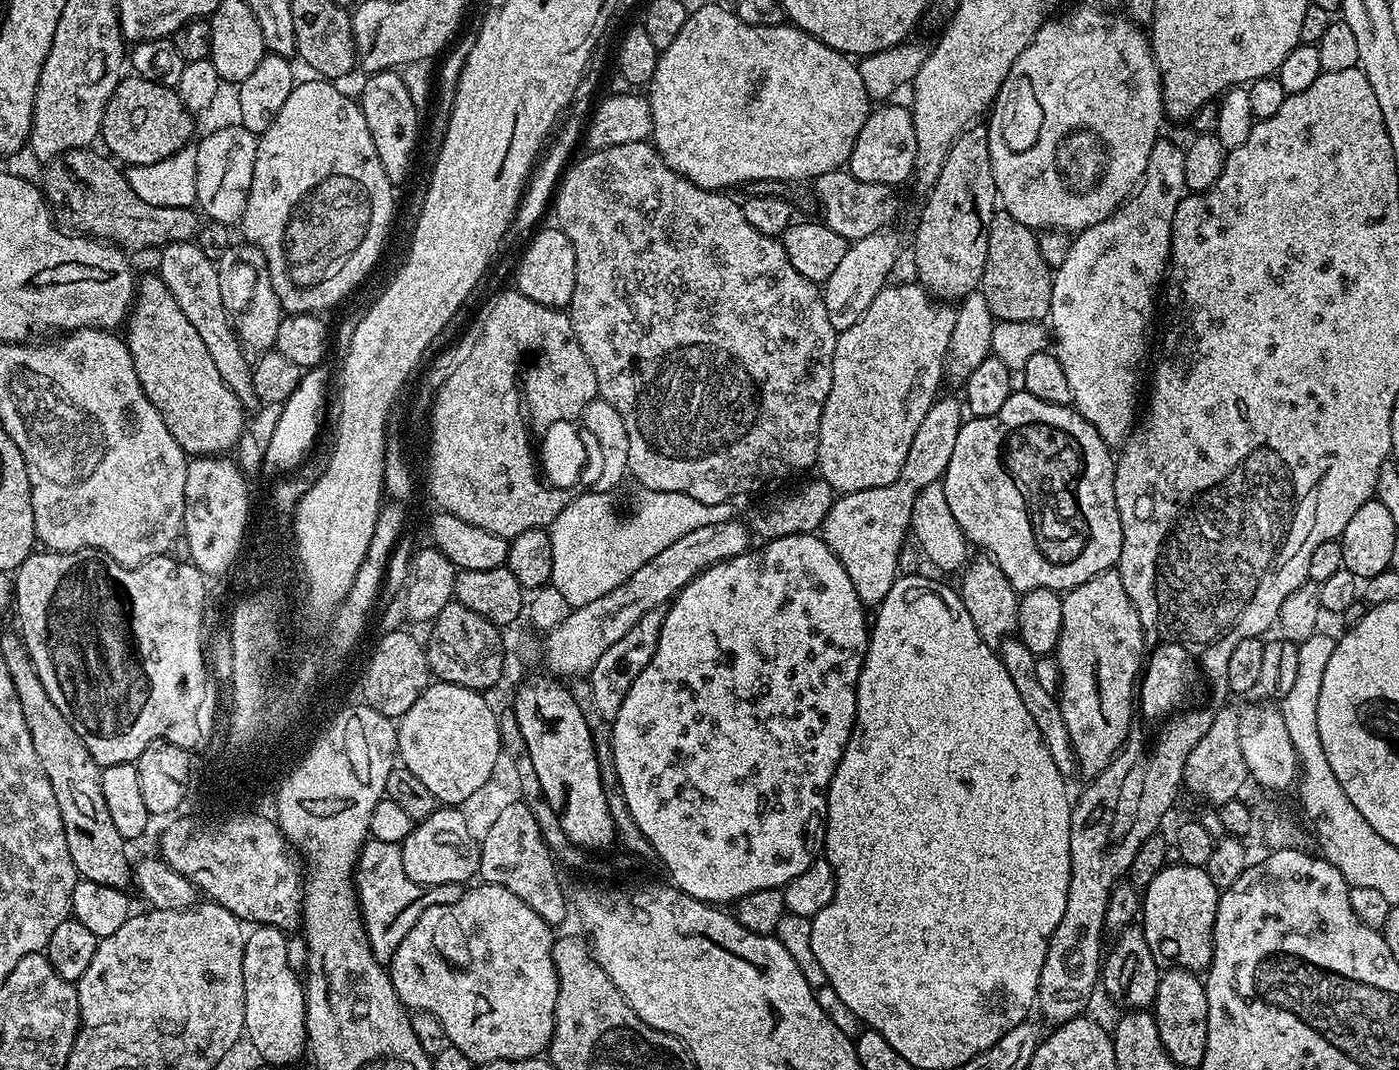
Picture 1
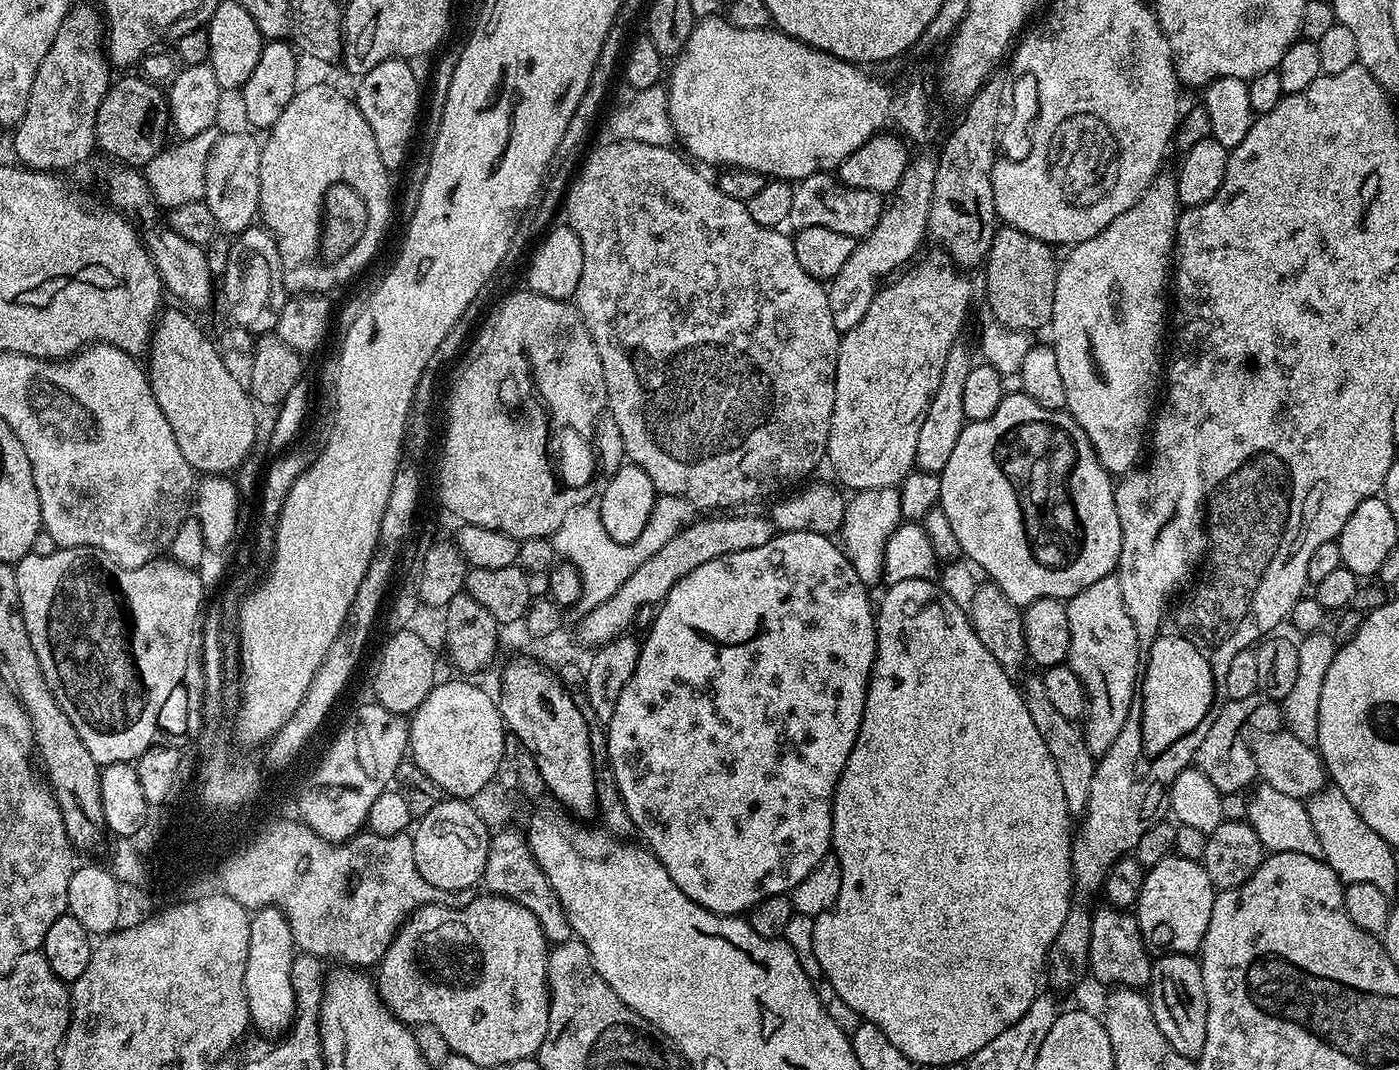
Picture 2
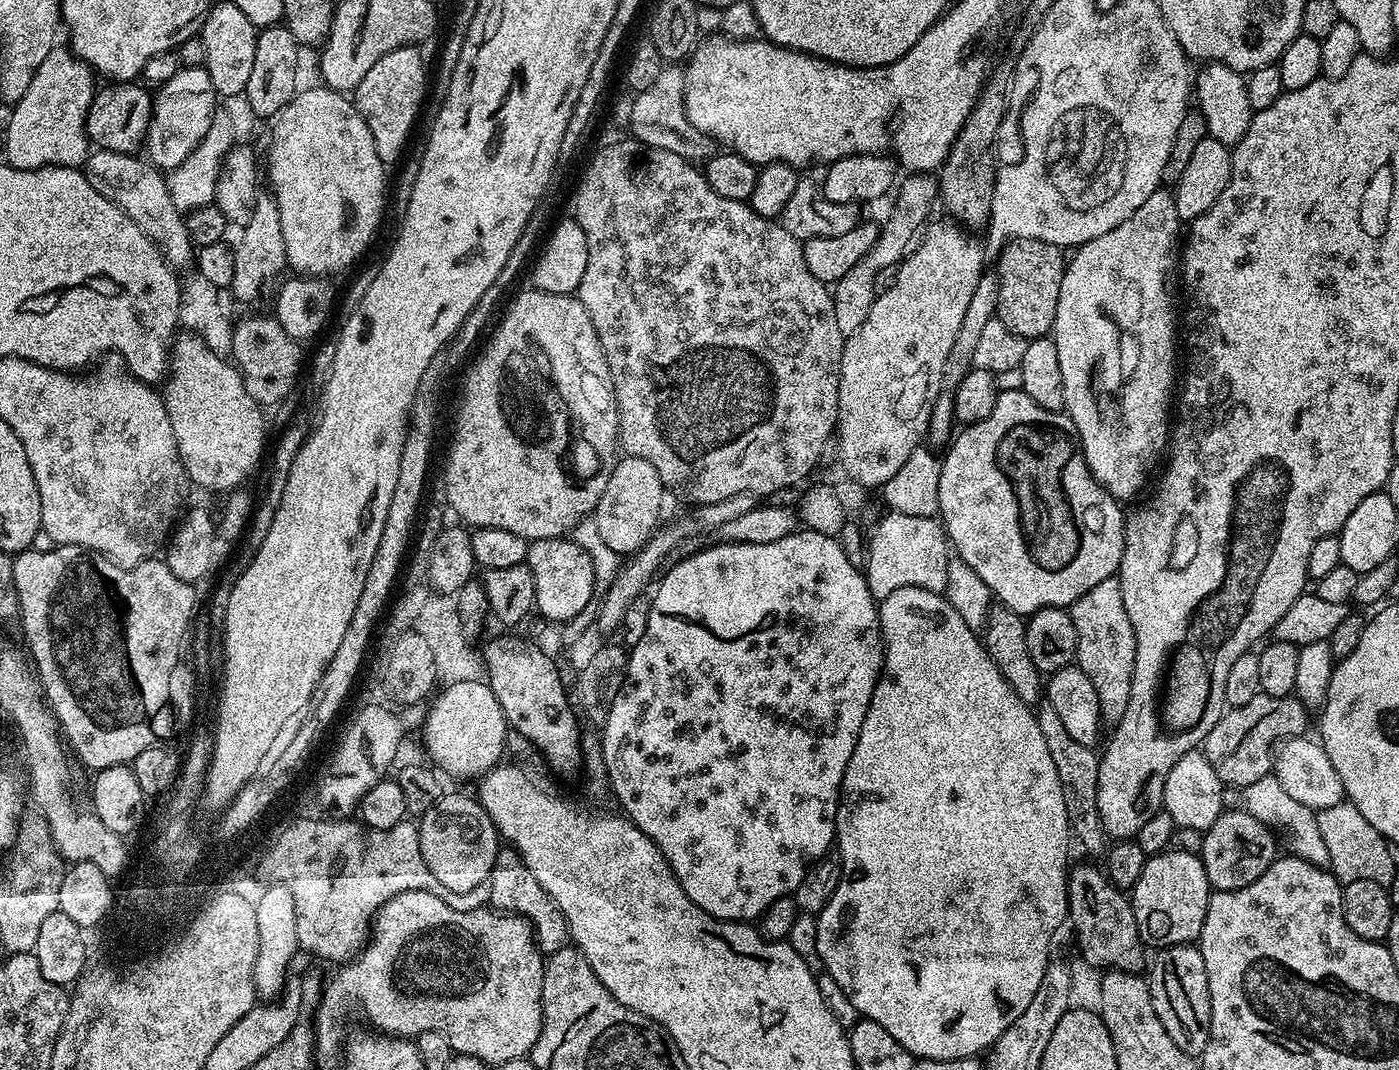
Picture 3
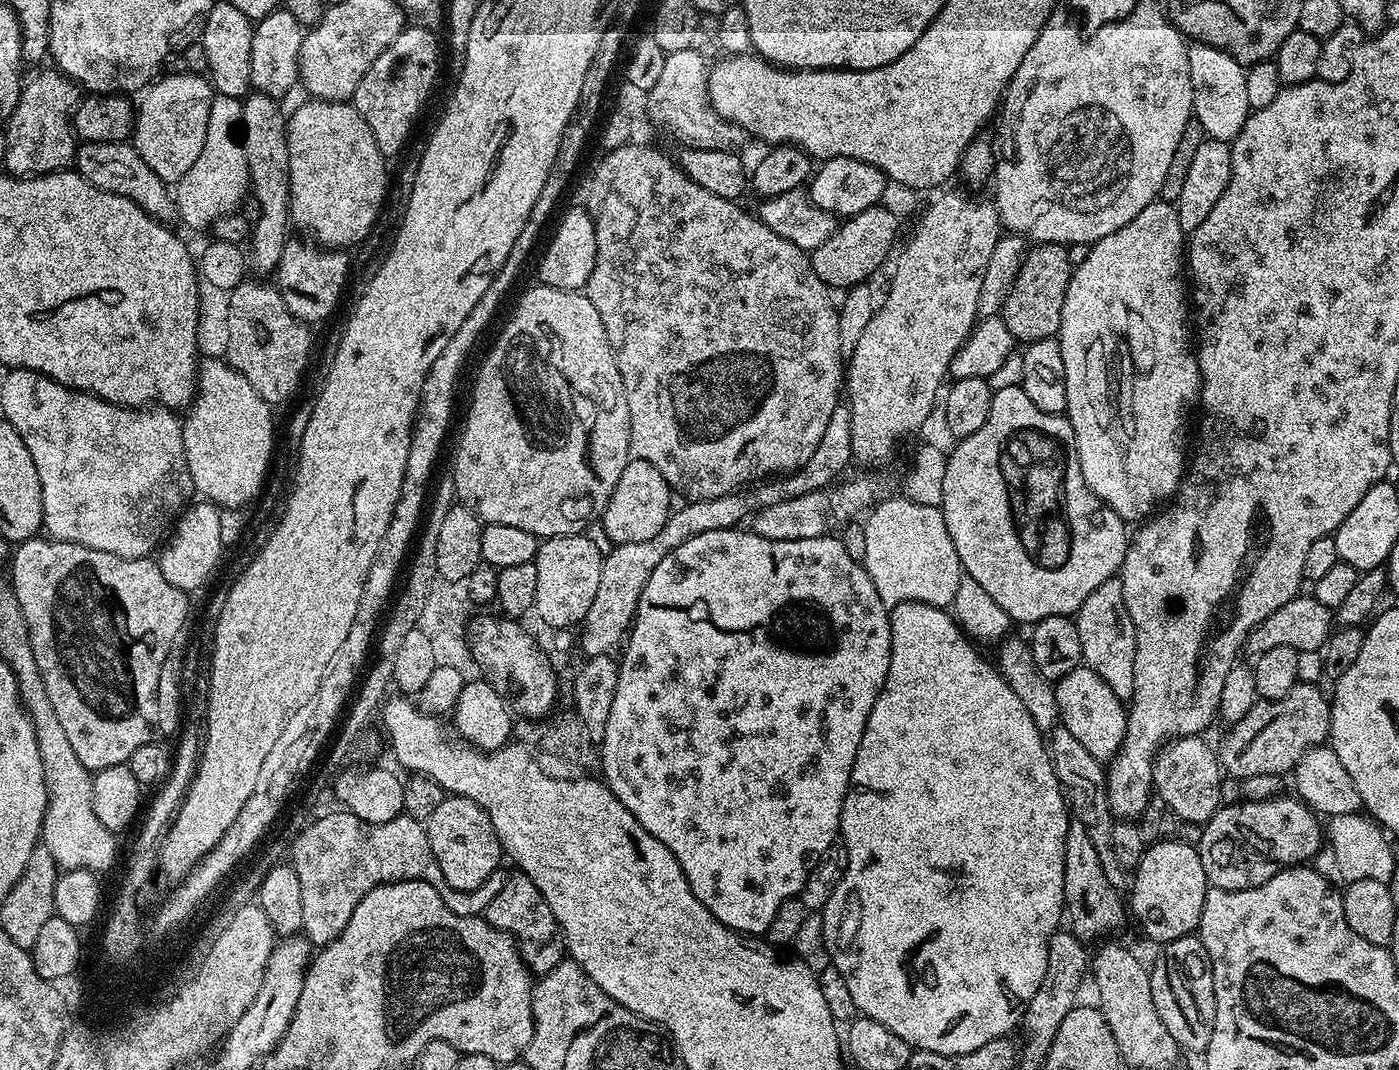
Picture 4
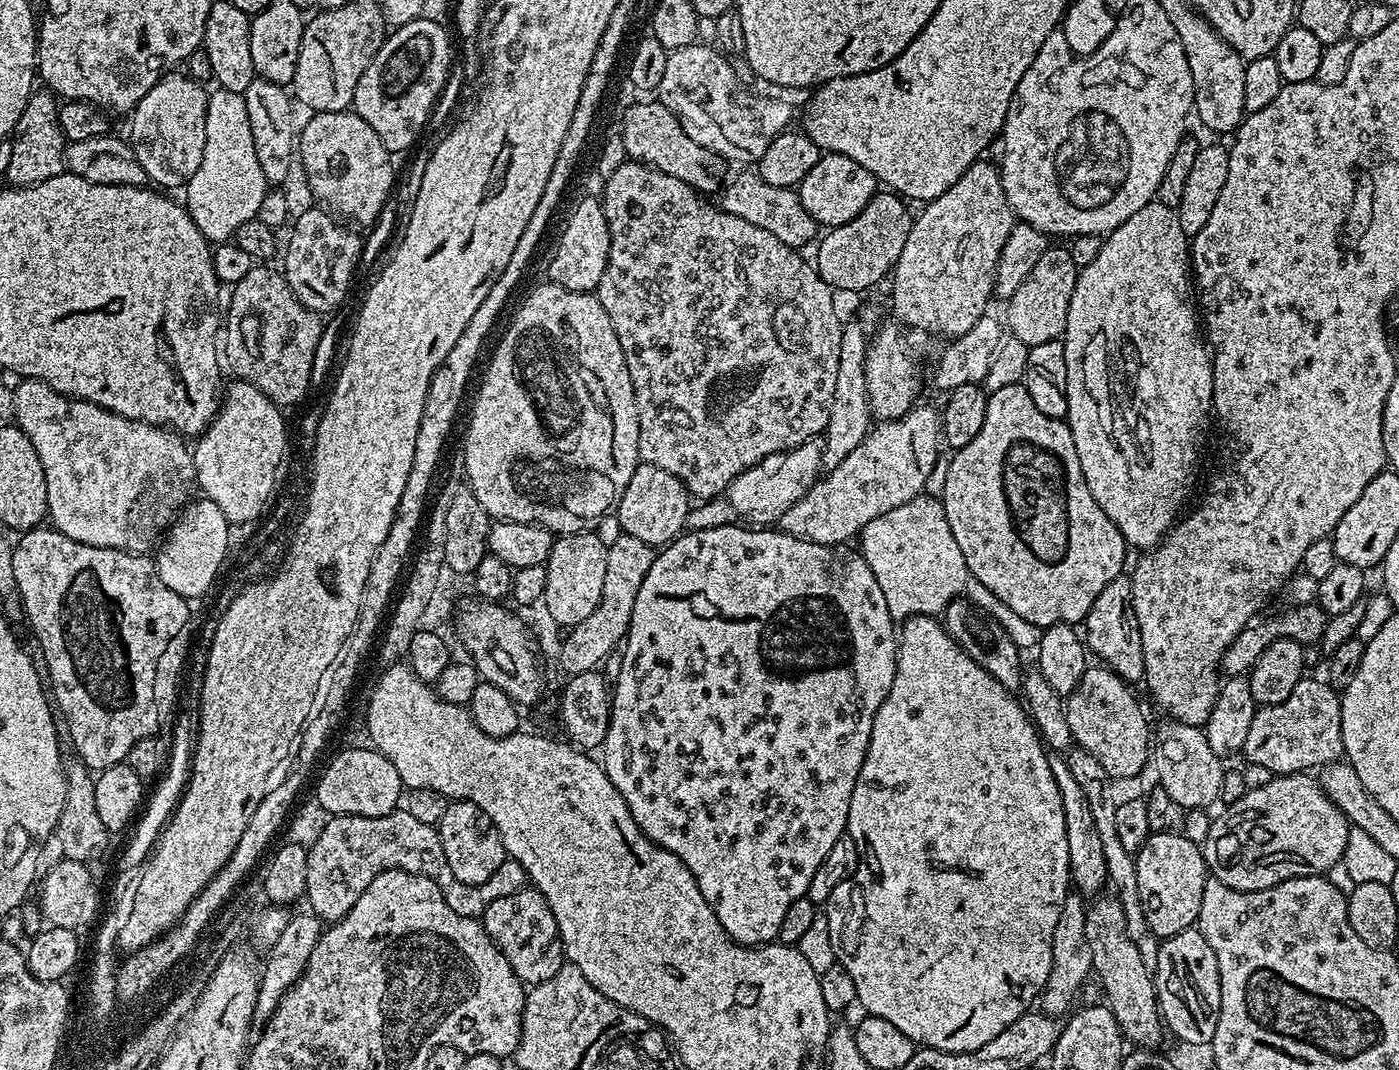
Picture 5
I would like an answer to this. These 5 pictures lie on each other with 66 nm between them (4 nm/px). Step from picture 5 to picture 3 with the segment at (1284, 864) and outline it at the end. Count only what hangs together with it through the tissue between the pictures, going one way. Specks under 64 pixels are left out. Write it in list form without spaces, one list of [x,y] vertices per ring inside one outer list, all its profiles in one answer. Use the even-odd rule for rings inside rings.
[[[1224,810],[1221,816],[1204,832],[1204,845],[1198,853],[1204,864],[1206,878],[1215,891],[1229,892],[1242,886],[1250,886],[1273,862],[1278,859],[1276,852],[1278,836],[1273,829],[1268,828],[1258,818],[1254,818],[1243,810]]]

